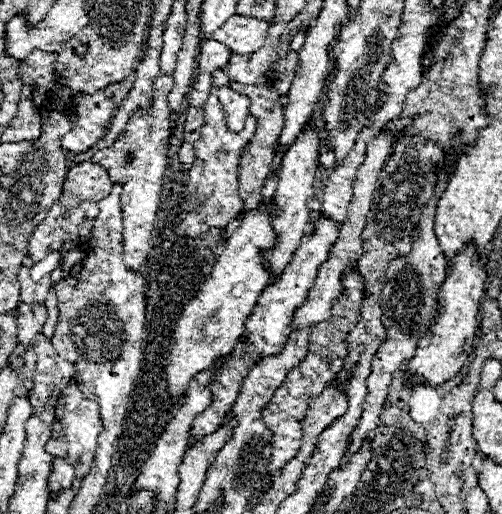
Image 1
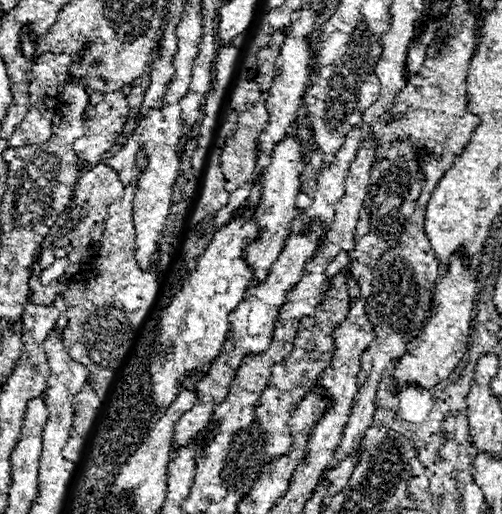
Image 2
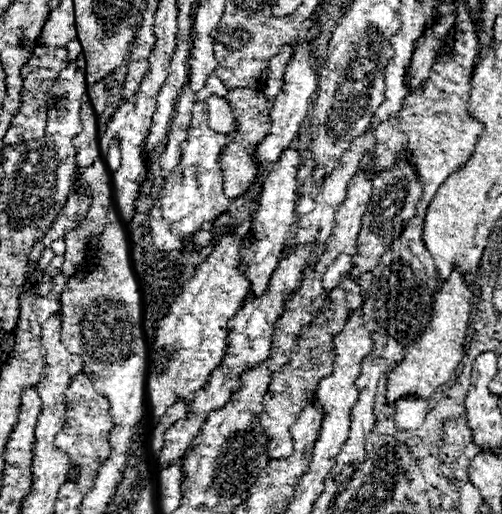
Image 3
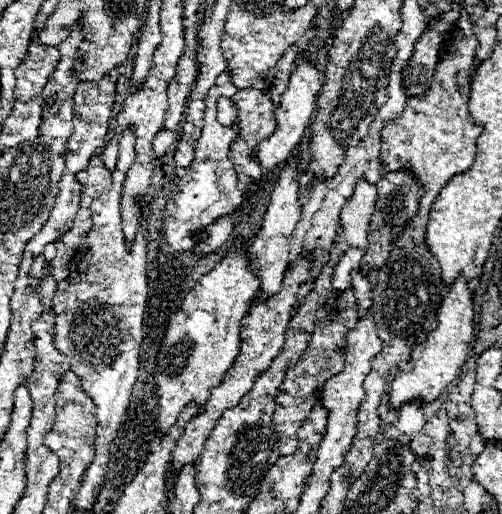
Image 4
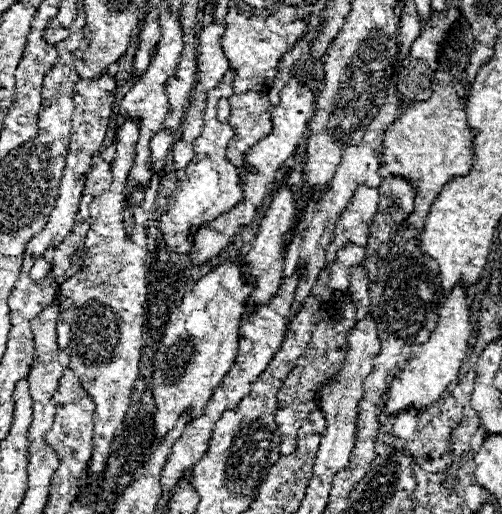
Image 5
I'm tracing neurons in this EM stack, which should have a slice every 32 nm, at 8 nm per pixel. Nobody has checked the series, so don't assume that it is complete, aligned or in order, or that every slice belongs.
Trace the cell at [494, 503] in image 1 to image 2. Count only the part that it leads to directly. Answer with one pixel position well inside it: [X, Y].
[492, 476]

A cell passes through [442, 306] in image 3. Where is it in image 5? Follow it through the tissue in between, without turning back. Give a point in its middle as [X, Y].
[434, 365]

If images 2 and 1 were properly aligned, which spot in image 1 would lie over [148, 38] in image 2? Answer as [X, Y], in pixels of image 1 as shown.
[134, 33]

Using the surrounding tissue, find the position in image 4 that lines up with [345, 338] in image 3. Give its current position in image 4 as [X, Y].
[357, 336]

